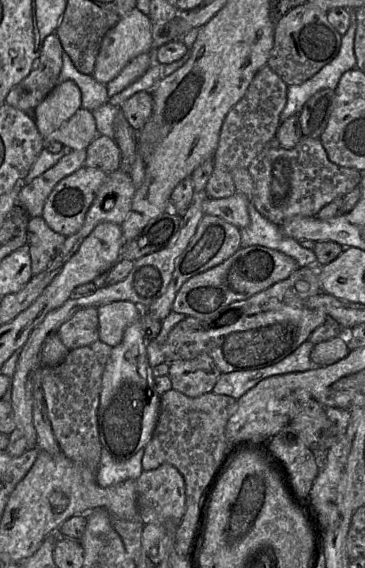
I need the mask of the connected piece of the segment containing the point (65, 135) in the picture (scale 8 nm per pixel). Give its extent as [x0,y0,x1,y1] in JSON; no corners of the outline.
[43,107,99,151]

